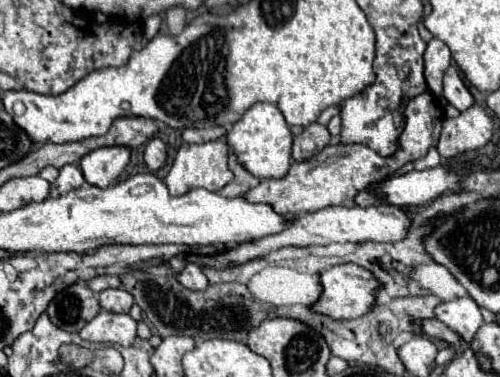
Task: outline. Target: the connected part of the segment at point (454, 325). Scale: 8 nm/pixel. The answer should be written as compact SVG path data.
M469 296L455 298L453 302L439 302L435 308L435 316L451 330L459 332L465 340L471 340L477 328L483 324L479 306Z

